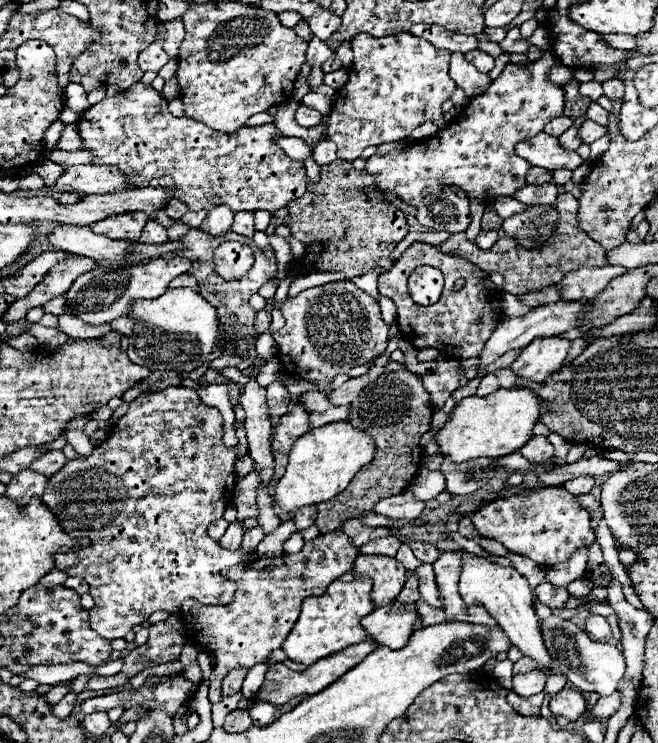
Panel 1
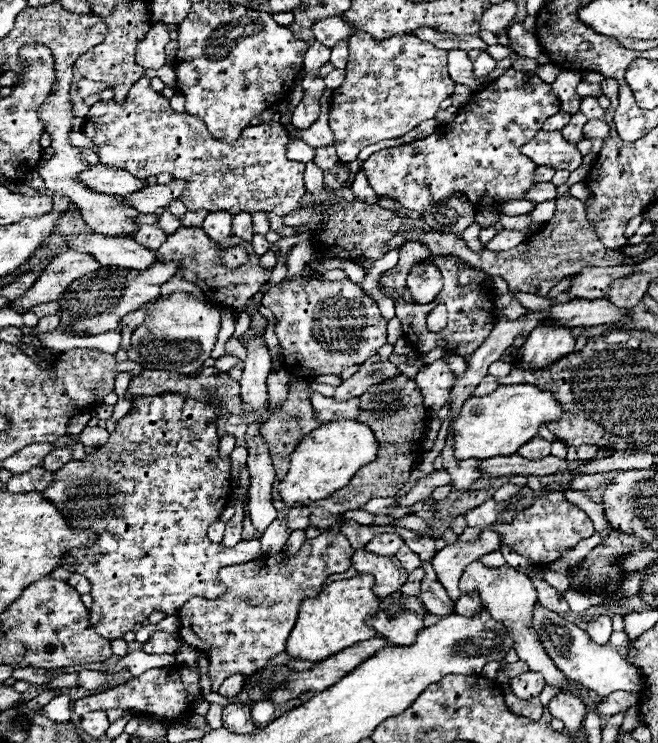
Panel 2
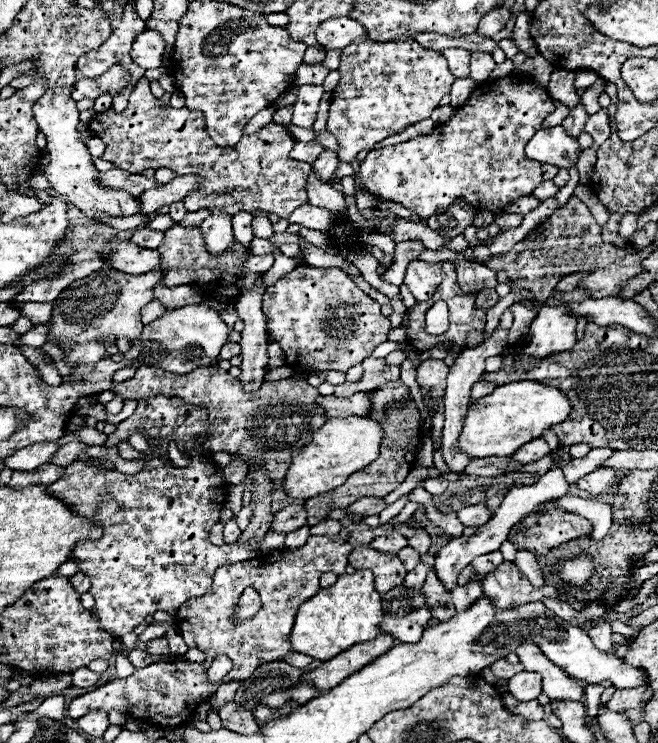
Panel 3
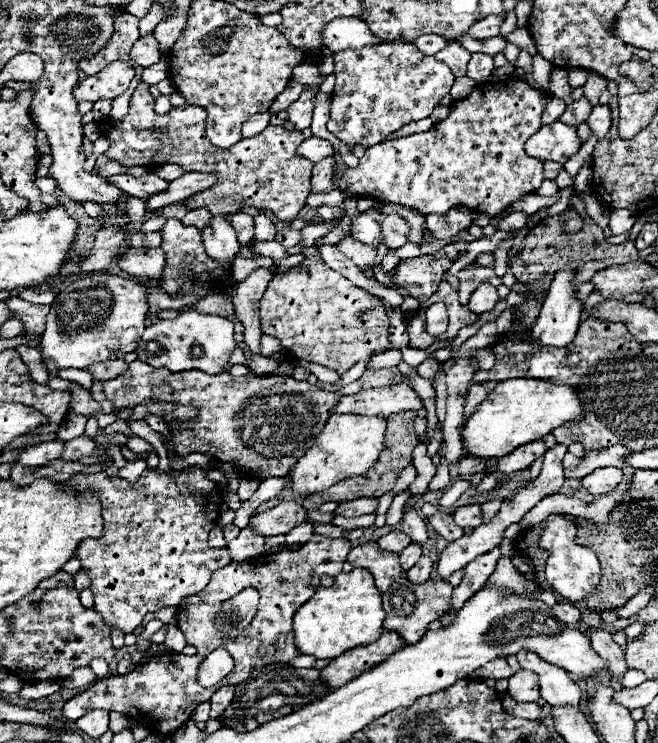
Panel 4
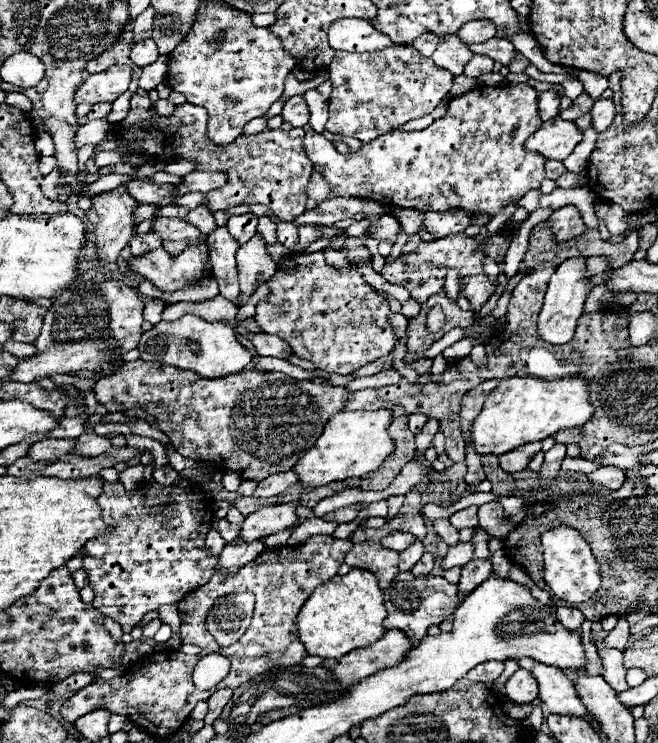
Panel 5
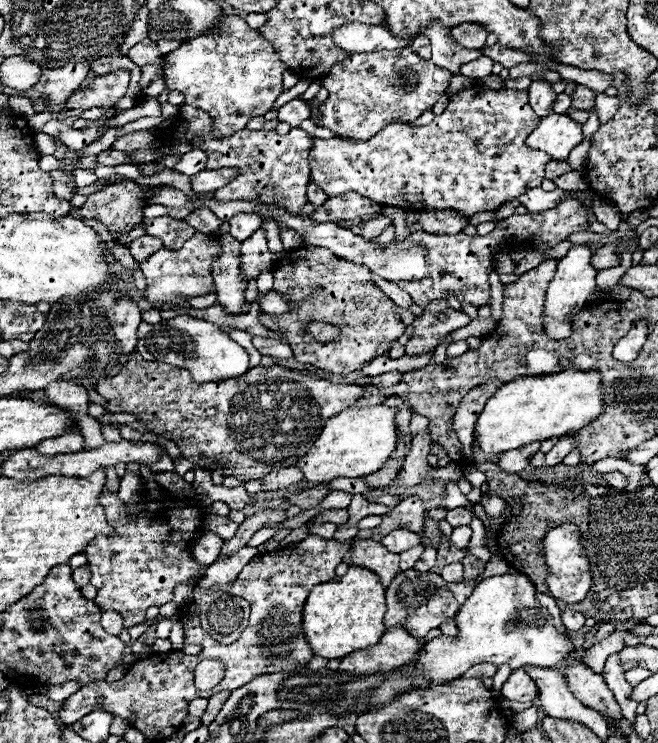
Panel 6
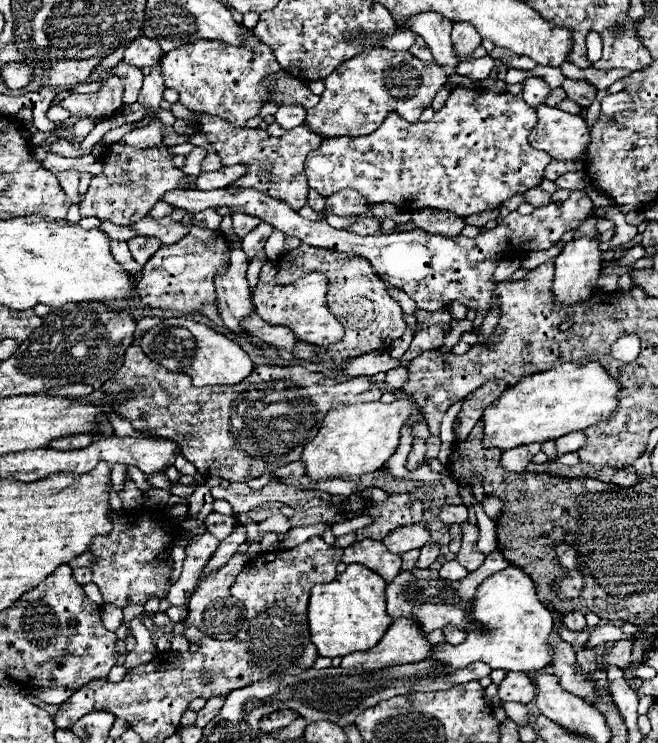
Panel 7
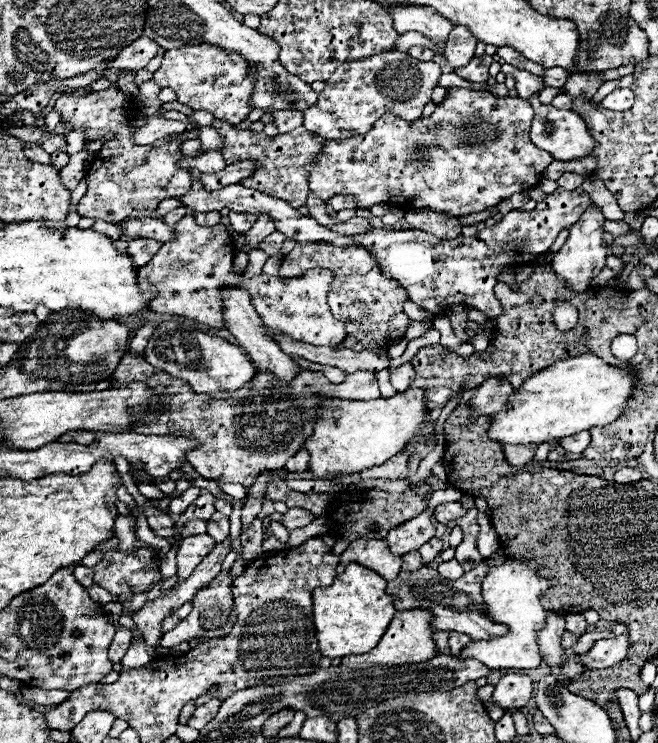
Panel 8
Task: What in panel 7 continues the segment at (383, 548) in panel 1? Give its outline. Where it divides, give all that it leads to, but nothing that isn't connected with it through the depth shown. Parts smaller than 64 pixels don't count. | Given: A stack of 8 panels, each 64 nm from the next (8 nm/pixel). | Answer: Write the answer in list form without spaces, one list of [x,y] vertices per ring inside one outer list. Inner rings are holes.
[[[420,522],[416,526],[402,526],[392,530],[392,534],[388,534],[382,542],[390,552],[404,554],[414,548],[422,548],[428,542],[428,538],[430,538],[428,528],[424,526],[424,522]]]

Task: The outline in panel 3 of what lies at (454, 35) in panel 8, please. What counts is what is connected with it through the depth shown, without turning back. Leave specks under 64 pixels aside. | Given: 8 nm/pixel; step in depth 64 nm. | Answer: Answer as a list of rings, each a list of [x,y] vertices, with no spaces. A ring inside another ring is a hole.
[[[498,6],[498,8],[490,10],[490,12],[480,20],[476,32],[482,34],[484,38],[488,38],[488,36],[500,32],[500,30],[506,26],[506,22],[510,20],[510,16],[512,16],[512,10],[510,10],[510,8],[506,8],[506,6]]]

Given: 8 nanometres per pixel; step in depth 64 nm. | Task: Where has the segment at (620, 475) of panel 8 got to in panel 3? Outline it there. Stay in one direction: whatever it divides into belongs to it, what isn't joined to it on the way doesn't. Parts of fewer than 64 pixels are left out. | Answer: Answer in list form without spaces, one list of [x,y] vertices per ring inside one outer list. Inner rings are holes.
[[[600,468],[600,470],[596,470],[592,474],[586,474],[584,478],[580,478],[576,482],[576,486],[580,490],[586,490],[586,492],[598,496],[602,492],[608,492],[616,482],[618,482],[616,470],[604,470],[604,468]]]

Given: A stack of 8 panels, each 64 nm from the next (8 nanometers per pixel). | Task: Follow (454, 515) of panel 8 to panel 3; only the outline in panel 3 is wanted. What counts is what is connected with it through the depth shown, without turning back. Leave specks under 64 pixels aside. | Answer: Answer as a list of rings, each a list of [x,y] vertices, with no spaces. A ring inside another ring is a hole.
[[[480,502],[480,504],[474,504],[474,506],[468,506],[468,508],[462,508],[458,510],[458,518],[464,526],[484,526],[484,522],[488,522],[492,518],[492,512],[488,510],[486,502]]]

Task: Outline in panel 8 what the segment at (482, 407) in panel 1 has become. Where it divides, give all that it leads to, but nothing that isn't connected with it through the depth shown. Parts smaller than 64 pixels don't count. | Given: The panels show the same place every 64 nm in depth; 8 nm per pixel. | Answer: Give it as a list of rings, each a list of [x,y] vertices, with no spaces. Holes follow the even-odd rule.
[[[582,354],[544,368],[524,380],[508,398],[508,410],[492,416],[488,438],[506,444],[542,444],[560,440],[564,436],[590,430],[594,426],[608,426],[622,412],[632,394],[634,372],[604,364],[594,354]]]

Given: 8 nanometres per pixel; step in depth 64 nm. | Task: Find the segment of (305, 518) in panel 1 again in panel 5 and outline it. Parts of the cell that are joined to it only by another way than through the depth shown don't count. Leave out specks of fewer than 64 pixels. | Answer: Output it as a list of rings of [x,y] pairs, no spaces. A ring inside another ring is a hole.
[[[276,504],[276,506],[264,506],[244,518],[240,536],[244,540],[256,540],[262,536],[284,532],[286,528],[294,528],[298,522],[298,516],[294,514],[294,504]]]

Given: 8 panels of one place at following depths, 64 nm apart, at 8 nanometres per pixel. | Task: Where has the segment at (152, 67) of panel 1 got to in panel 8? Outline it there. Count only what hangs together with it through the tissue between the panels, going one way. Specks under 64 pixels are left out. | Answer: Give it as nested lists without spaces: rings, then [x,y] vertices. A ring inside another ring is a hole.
[[[140,36],[136,42],[132,42],[118,54],[112,66],[104,72],[104,76],[108,76],[110,72],[116,74],[118,70],[142,70],[156,54],[158,54],[158,44],[148,36]]]

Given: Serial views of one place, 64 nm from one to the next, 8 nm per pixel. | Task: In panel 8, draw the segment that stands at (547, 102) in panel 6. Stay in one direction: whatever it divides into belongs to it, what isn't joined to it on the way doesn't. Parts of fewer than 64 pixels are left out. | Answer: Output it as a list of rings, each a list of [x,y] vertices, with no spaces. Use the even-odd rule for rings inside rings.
[[[502,66],[502,72],[516,76],[516,90],[524,100],[530,100],[532,94],[540,94],[546,88],[542,78],[536,78],[534,74],[528,74],[524,70],[516,70],[514,66]]]

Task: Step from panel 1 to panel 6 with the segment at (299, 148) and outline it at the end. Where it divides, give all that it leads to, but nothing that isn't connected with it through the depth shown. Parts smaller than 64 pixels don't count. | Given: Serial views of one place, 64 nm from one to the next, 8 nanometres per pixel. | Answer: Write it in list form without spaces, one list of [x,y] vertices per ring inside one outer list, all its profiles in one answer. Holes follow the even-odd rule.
[[[468,88],[454,96],[444,110],[428,126],[412,128],[402,122],[388,124],[380,134],[370,140],[322,140],[310,134],[310,168],[312,180],[328,196],[340,196],[346,192],[358,192],[372,202],[384,206],[398,206],[404,210],[456,210],[464,216],[476,212],[496,212],[502,204],[518,198],[530,188],[538,188],[544,180],[544,166],[548,154],[524,146],[524,138],[532,134],[540,118],[528,104],[528,90],[490,90],[490,88]]]

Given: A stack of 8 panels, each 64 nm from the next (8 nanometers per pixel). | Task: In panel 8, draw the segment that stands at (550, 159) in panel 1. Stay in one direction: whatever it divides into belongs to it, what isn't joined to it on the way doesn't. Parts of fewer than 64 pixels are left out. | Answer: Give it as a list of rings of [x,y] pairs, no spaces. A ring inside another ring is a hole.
[[[536,98],[532,100],[534,106],[534,122],[532,122],[532,130],[530,130],[530,140],[534,146],[538,146],[540,150],[550,152],[556,160],[576,160],[582,156],[588,156],[594,148],[594,138],[588,134],[588,126],[586,122],[572,110],[560,110],[554,108],[550,104],[540,104]]]

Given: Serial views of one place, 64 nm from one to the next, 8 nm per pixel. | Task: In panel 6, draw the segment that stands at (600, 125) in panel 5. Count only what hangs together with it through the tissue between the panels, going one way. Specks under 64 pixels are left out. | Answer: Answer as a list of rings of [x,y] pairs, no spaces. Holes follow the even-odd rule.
[[[598,94],[596,96],[596,112],[598,112],[598,120],[600,124],[610,122],[616,114],[616,110],[620,108],[620,98],[618,96],[606,96],[606,94]]]

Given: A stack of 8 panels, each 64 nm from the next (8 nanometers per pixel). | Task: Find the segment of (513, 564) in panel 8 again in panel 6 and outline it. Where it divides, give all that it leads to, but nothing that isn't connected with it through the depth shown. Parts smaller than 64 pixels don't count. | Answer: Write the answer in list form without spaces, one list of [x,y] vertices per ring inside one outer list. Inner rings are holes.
[[[524,574],[490,576],[484,582],[478,582],[474,592],[460,606],[454,622],[458,628],[456,636],[440,634],[438,638],[424,642],[420,658],[410,662],[416,670],[412,674],[388,674],[382,684],[372,690],[368,704],[358,706],[356,714],[360,716],[394,702],[402,694],[410,692],[410,686],[436,688],[450,684],[452,680],[460,678],[470,666],[476,666],[480,662],[492,662],[496,666],[510,664],[514,670],[524,668],[526,664],[552,668],[564,664],[572,654],[576,654],[572,638],[566,632],[558,632],[554,628],[548,608],[536,600],[536,588]]]

